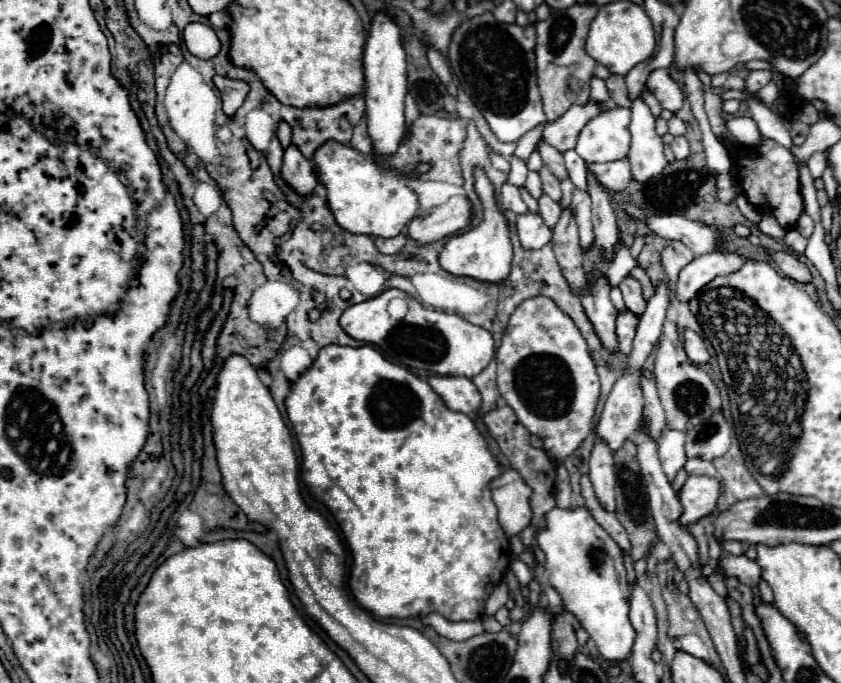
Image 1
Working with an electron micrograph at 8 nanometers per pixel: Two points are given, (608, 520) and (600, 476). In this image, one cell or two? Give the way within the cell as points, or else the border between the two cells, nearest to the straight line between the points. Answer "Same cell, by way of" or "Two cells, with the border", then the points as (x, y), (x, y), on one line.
Two cells, with the border (588, 474), (594, 493), (602, 507), (608, 511), (615, 512)

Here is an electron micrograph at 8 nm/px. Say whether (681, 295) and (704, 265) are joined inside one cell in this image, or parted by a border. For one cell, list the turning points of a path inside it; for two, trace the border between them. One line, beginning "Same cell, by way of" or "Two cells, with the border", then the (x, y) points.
Same cell, by way of (687, 292)

